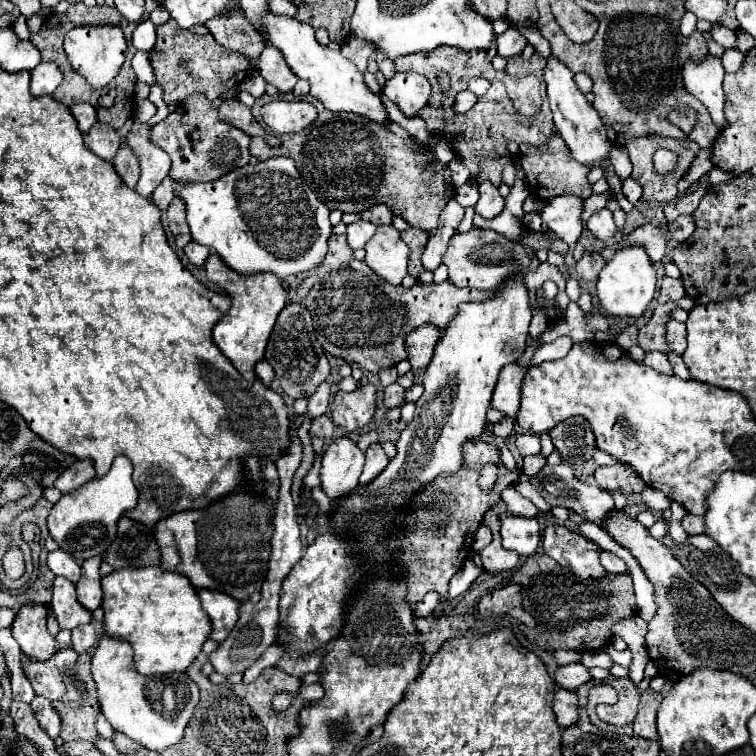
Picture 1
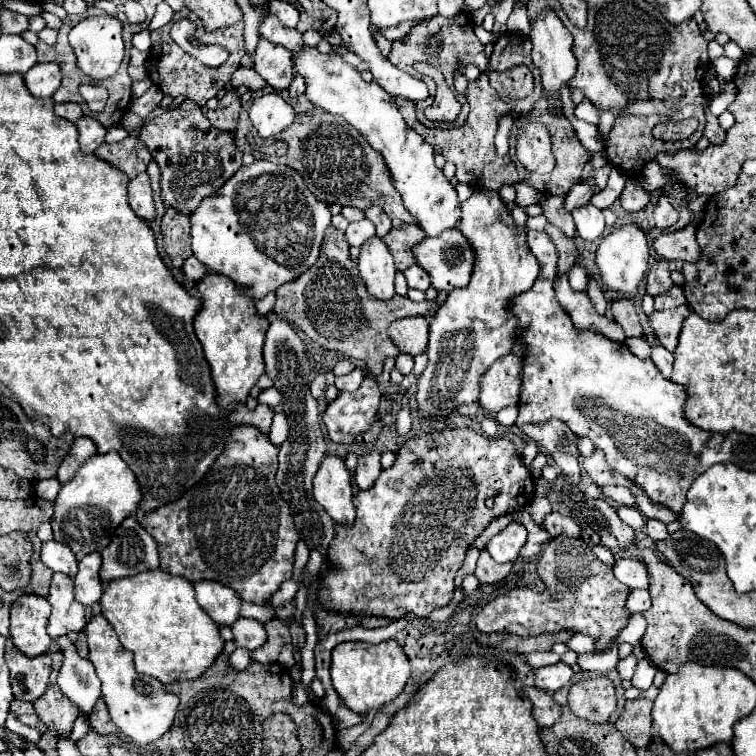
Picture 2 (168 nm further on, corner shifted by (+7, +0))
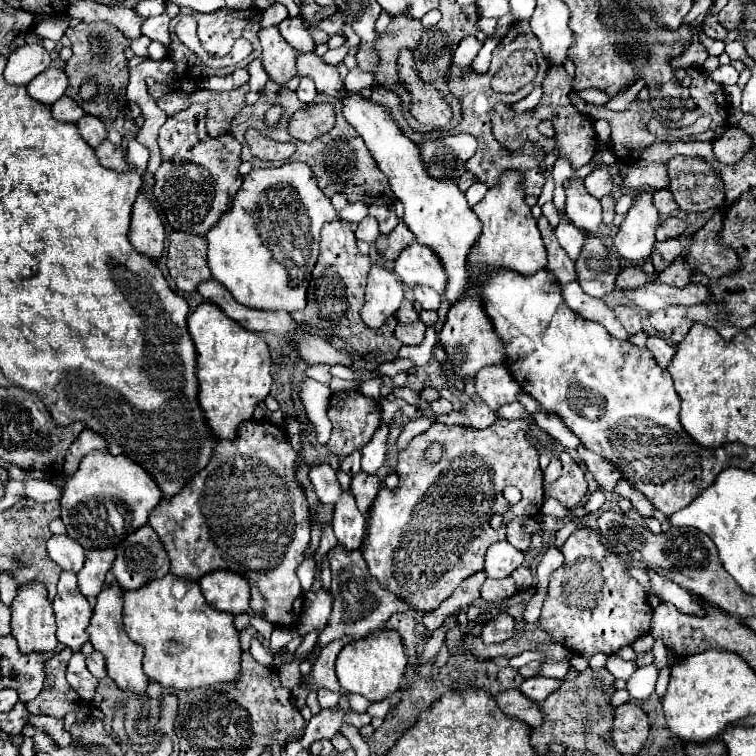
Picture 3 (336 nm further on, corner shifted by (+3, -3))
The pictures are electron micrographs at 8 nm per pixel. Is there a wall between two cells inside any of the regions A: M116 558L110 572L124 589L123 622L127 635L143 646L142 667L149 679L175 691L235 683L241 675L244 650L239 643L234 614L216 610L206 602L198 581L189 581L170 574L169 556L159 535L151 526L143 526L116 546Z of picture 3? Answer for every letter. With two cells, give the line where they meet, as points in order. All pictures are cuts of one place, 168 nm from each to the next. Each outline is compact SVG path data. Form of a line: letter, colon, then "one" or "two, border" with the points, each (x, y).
A: two, border (169, 573), (153, 579), (141, 587), (124, 591)

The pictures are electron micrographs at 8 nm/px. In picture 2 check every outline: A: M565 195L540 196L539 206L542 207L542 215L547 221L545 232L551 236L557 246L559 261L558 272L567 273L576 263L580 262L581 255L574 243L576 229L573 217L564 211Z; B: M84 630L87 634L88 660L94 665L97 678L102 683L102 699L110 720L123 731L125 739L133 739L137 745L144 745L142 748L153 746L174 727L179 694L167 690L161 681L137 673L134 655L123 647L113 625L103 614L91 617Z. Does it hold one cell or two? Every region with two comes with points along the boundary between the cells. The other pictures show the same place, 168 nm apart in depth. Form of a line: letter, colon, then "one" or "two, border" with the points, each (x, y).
A: two, border (548, 222), (554, 224), (572, 239)
B: one

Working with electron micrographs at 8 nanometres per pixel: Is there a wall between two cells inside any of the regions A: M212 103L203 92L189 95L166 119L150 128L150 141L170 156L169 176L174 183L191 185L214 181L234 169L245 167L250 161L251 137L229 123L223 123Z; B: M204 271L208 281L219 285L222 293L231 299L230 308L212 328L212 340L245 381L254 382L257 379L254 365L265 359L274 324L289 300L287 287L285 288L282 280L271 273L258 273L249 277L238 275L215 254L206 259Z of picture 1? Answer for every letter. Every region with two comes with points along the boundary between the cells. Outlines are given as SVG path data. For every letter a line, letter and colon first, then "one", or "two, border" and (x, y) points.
A: one
B: one

